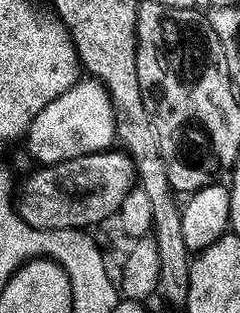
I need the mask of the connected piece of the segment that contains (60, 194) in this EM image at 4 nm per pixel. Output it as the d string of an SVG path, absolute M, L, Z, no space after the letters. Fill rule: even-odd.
M120 149L86 154L35 169L21 189L19 186L16 210L28 226L38 230L87 230L111 214L117 214L136 175L132 158Z

